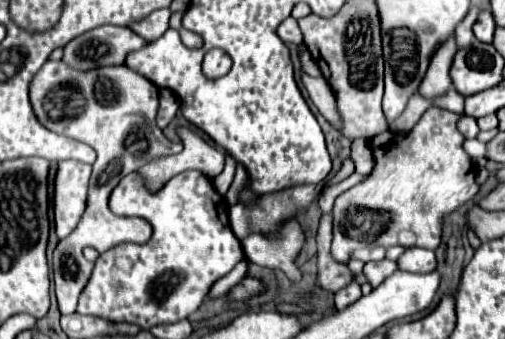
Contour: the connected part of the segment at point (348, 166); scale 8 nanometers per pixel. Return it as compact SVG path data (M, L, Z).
M346 157L344 161L342 161L342 167L340 167L340 171L328 181L328 185L336 185L336 183L340 183L342 179L346 179L346 177L350 177L354 173L354 161L350 159L350 157Z

